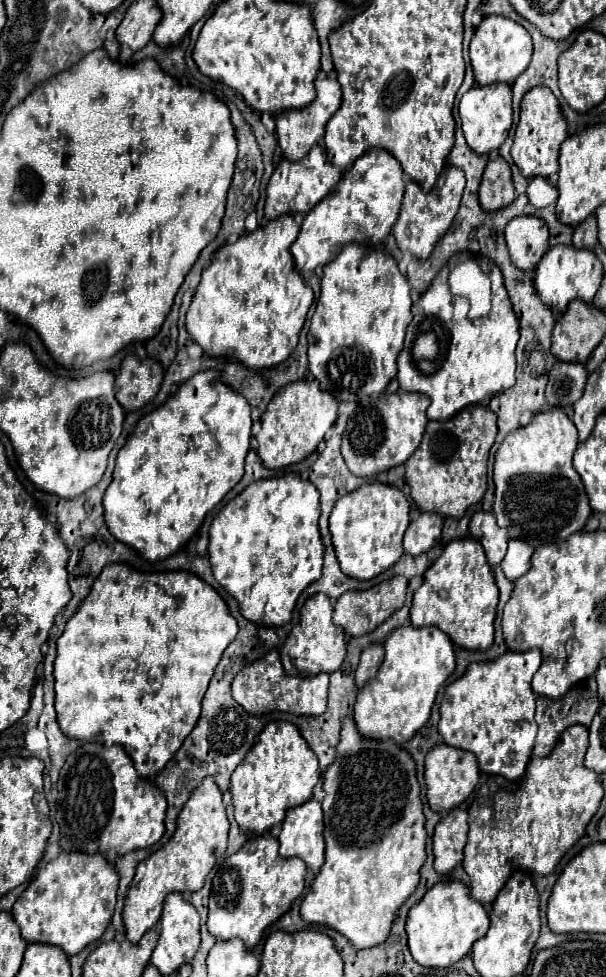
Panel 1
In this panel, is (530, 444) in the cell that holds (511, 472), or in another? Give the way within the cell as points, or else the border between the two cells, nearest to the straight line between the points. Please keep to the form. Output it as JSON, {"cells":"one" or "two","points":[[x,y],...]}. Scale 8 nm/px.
{"cells":"one","points":[[526,463]]}

